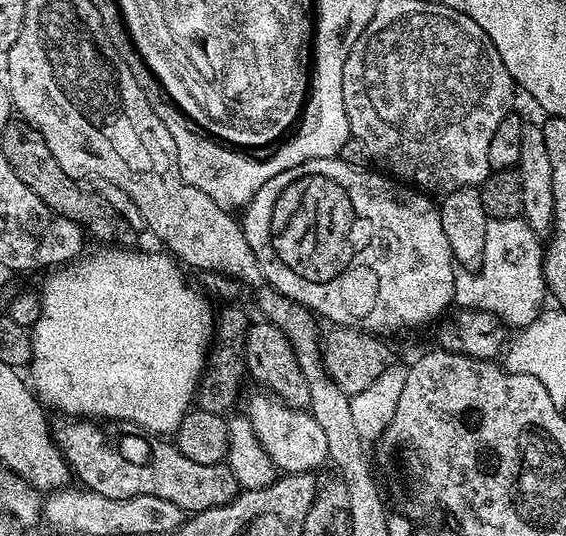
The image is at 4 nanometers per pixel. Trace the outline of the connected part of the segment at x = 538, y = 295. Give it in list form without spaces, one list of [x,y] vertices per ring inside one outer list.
[[[523,218],[488,219],[483,264],[477,270],[456,271],[454,303],[463,310],[492,312],[504,325],[515,330],[529,326],[549,300],[543,277],[545,248],[539,242],[540,235]]]

